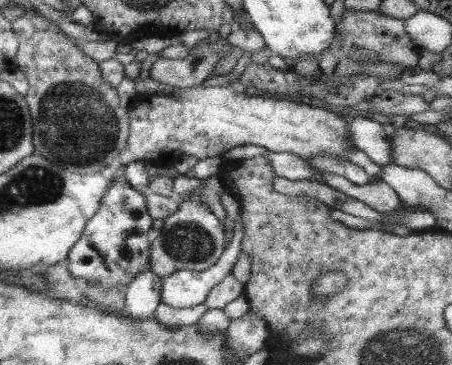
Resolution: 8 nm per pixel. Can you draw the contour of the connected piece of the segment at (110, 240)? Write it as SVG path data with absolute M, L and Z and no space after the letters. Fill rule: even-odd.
M124 165L118 166L113 182L100 200L100 207L86 221L83 234L67 255L68 271L74 279L84 279L88 285L100 285L103 292L112 289L126 291L130 279L149 270L152 221L145 196L125 180Z

